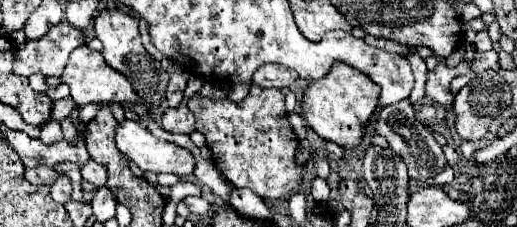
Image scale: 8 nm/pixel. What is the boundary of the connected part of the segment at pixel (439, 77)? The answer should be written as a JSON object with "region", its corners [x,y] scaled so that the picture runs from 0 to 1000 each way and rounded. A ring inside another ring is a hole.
{"region":[[[851,273],[839,308],[828,308],[824,335],[824,423],[851,449],[859,476],[870,476],[878,423],[870,405],[870,361],[886,326],[909,317],[909,291],[901,273],[886,282],[882,300],[867,300],[859,273]]]}

